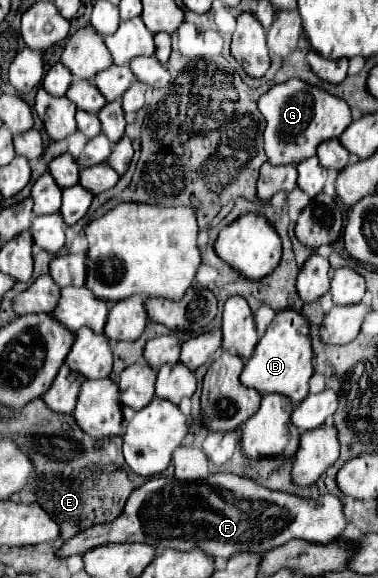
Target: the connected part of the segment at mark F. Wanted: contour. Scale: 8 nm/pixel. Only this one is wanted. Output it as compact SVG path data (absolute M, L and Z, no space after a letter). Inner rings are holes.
M214 473L214 483L180 483L174 477L152 477L128 497L120 517L112 523L94 525L58 549L58 555L82 555L108 543L146 543L160 549L192 551L202 549L210 557L230 559L234 553L266 553L290 539L330 543L344 533L346 517L334 495L320 495L316 501L270 491L250 479L232 473Z

